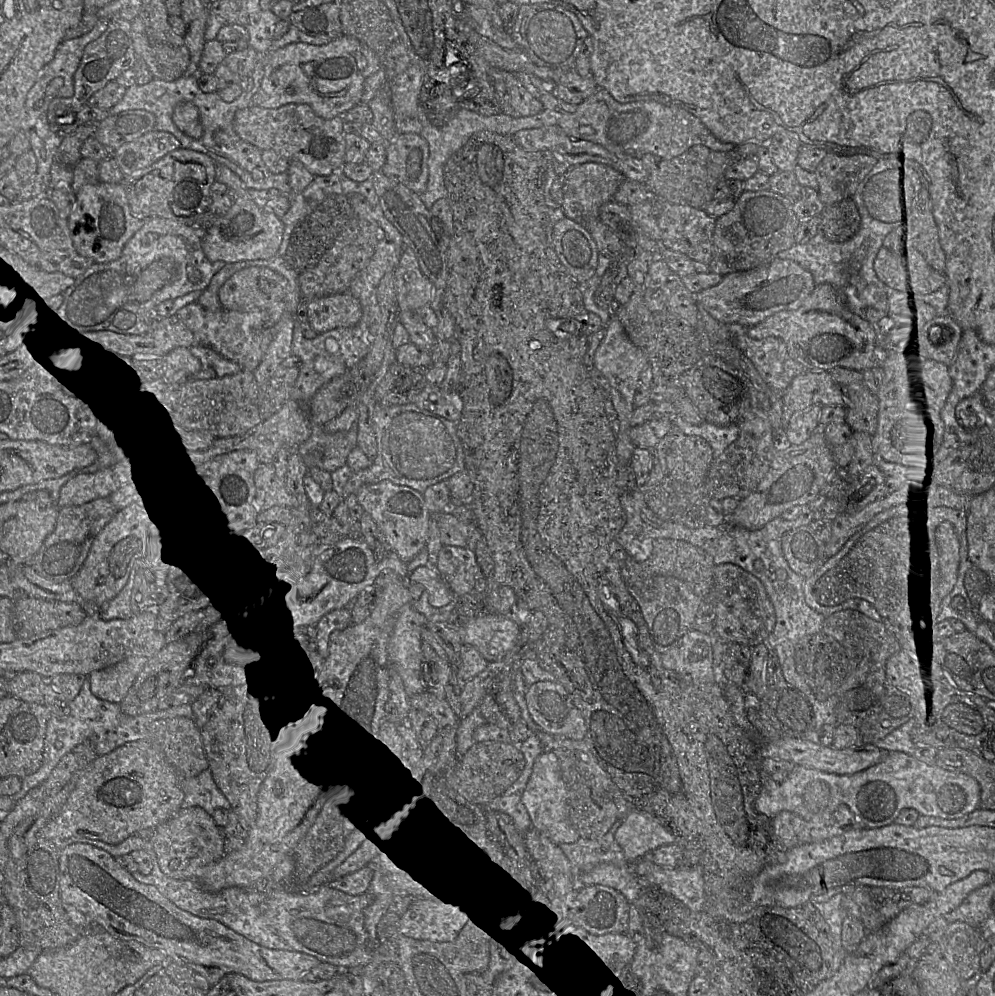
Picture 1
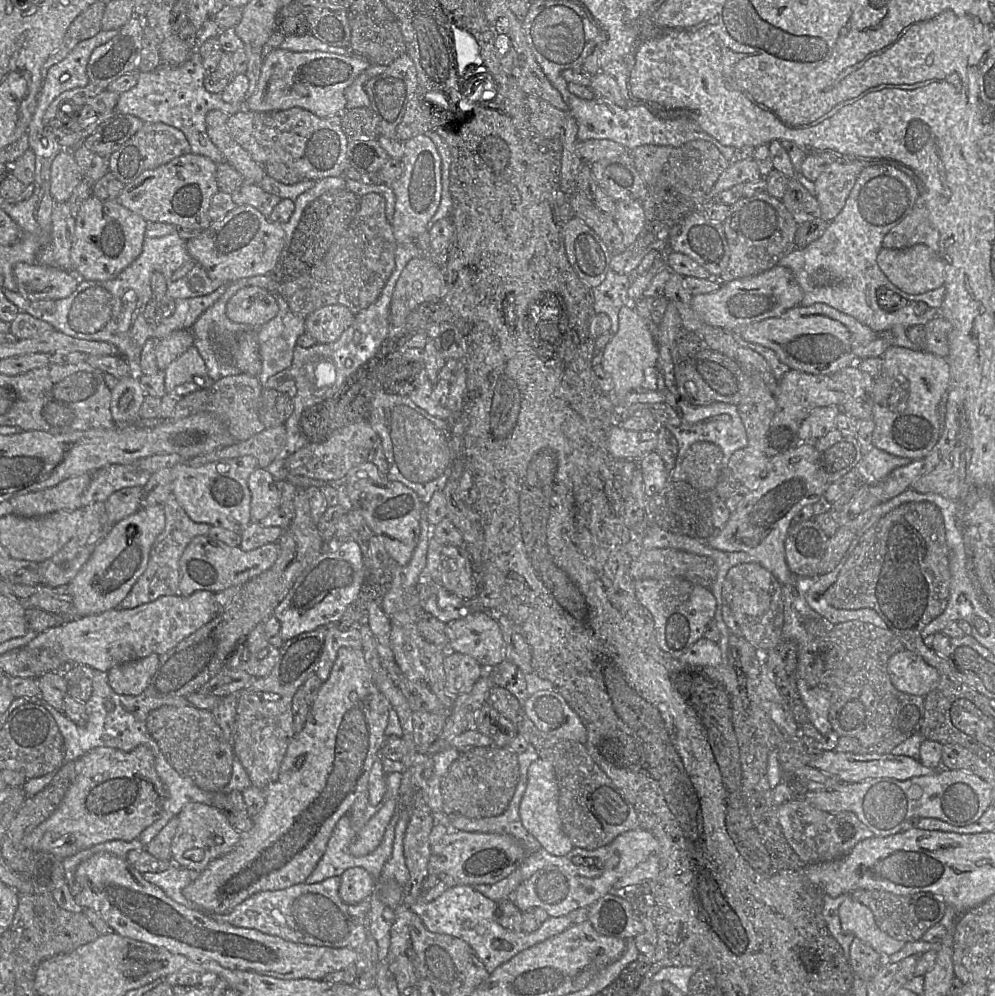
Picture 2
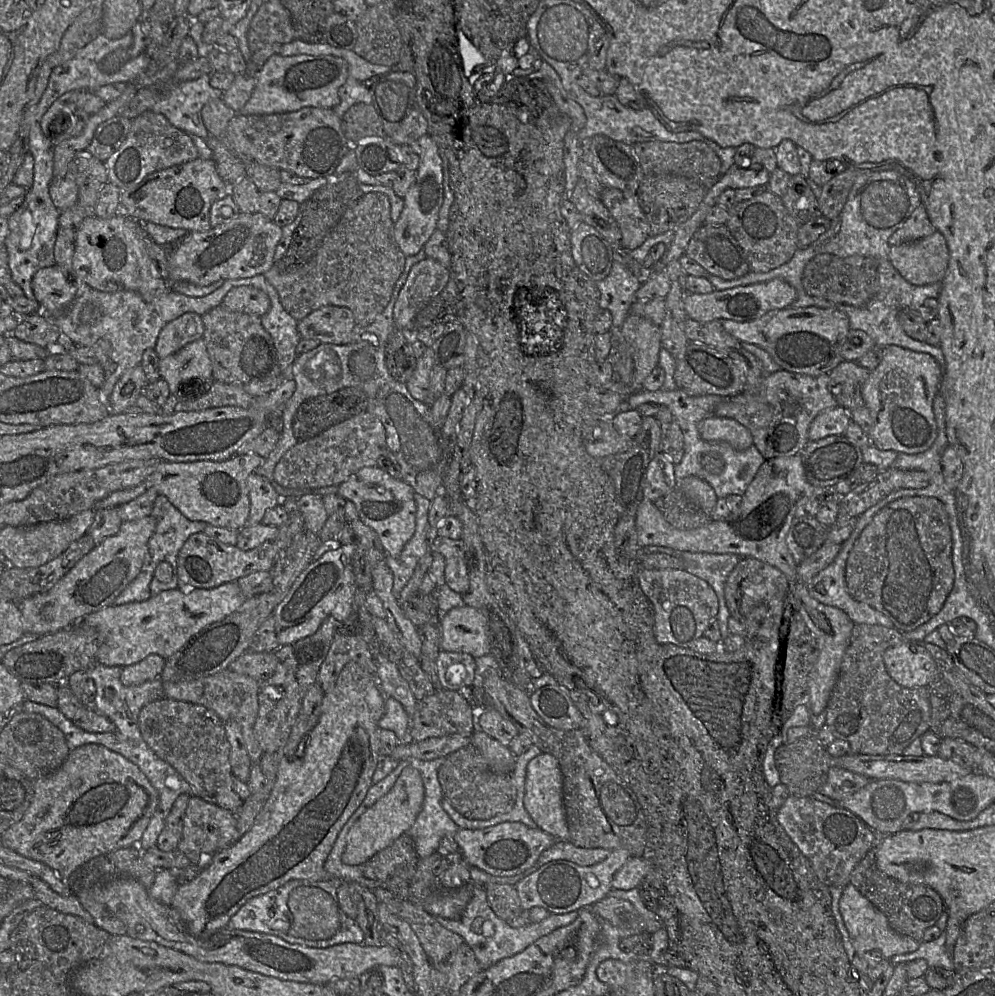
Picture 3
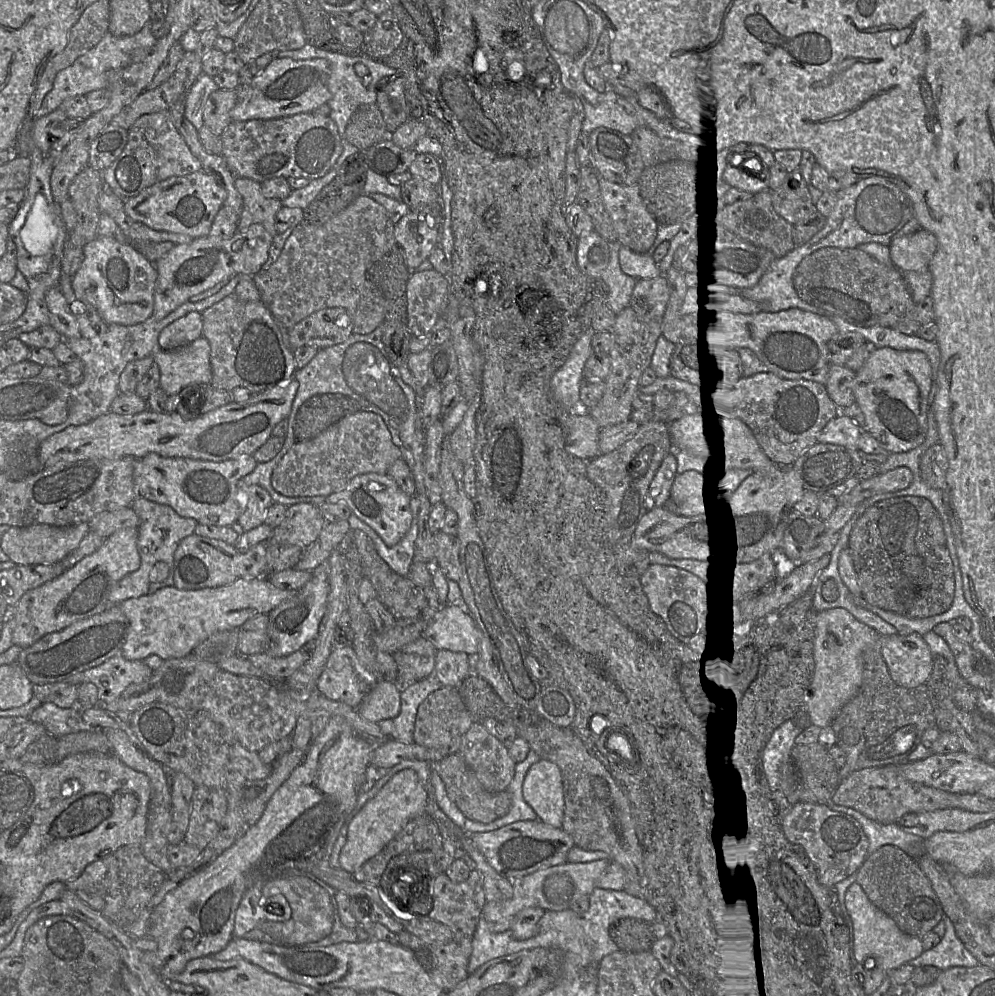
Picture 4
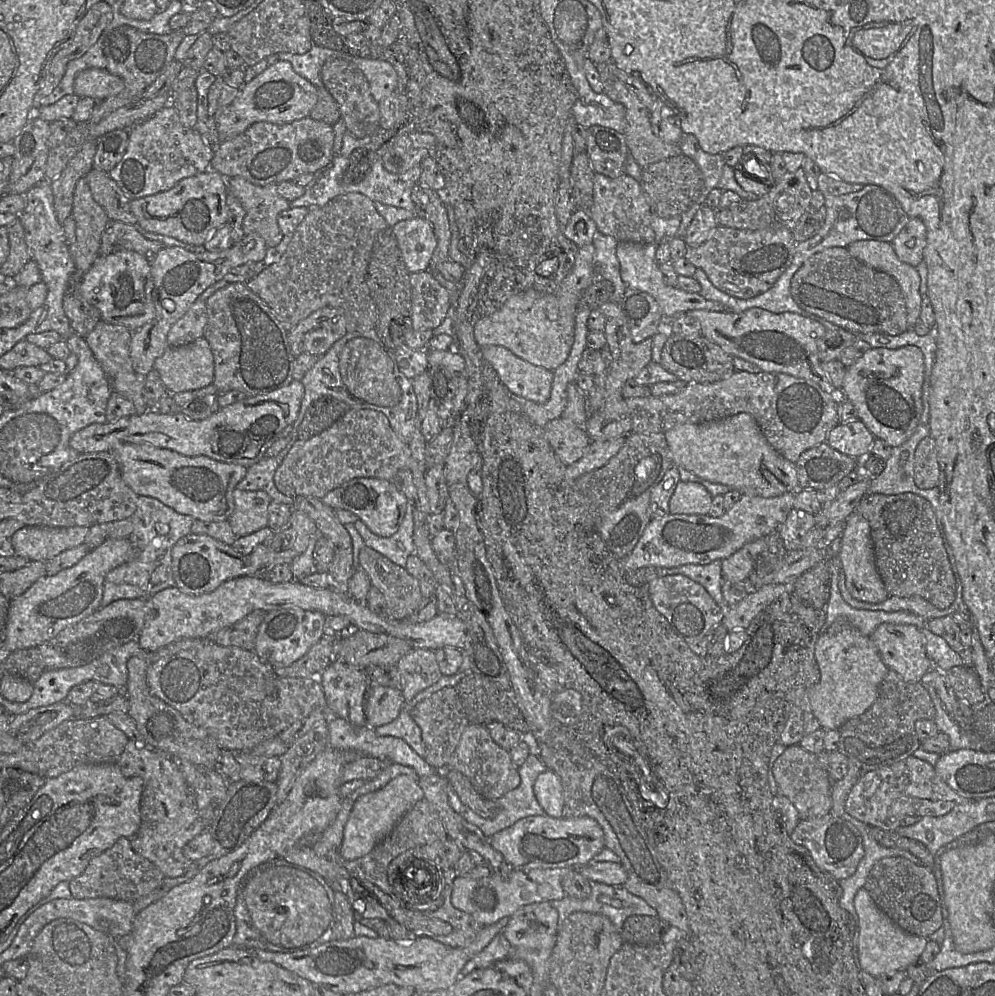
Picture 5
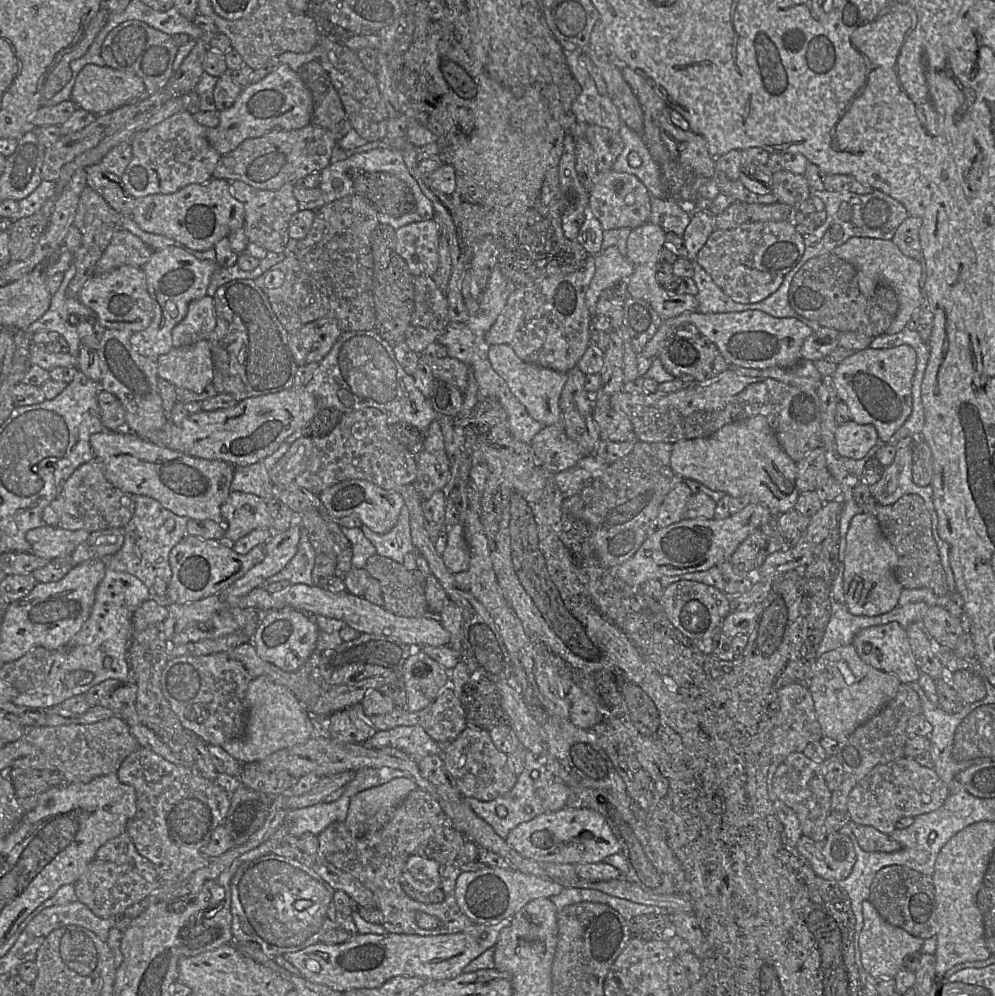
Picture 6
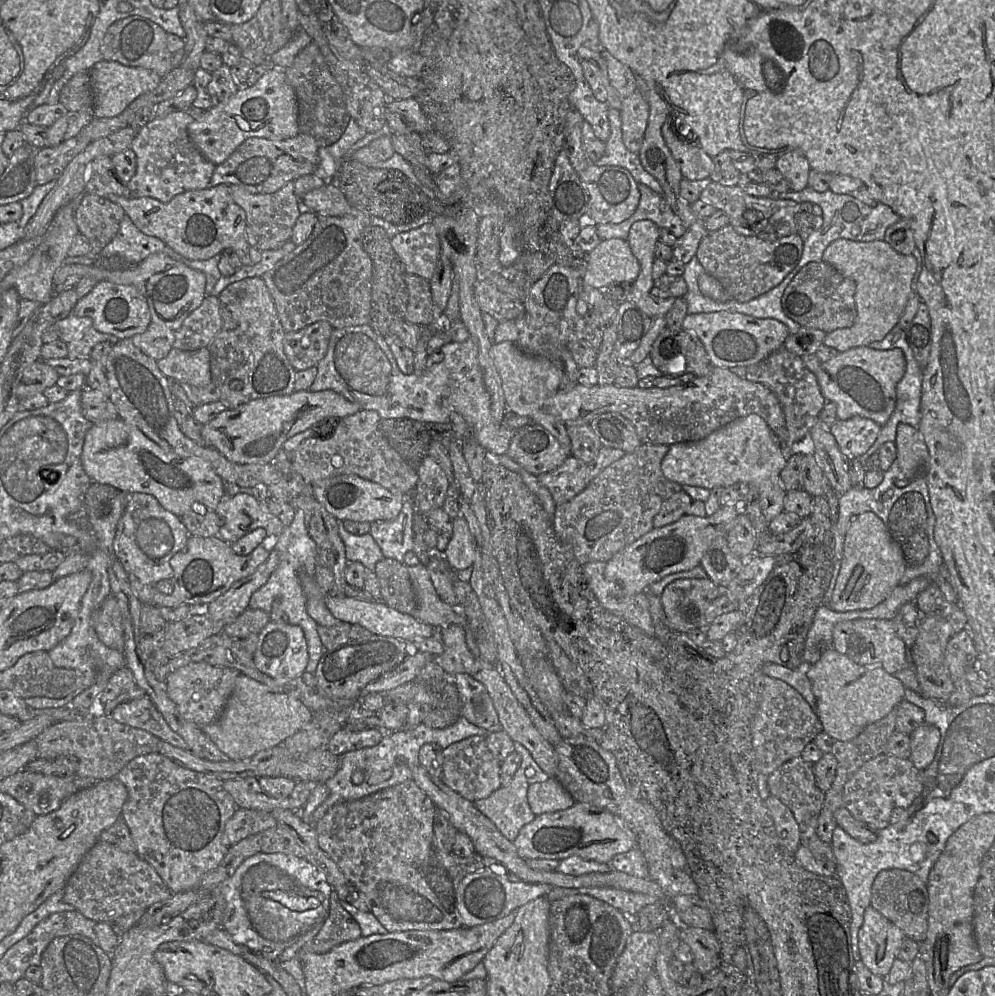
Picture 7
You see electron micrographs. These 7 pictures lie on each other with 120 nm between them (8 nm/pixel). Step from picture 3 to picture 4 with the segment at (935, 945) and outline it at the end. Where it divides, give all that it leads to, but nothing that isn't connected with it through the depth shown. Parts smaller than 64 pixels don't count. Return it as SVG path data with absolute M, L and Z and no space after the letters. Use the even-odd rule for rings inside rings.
M944 914L946 932L940 943L930 950L925 950L917 958L911 960L910 965L935 966L941 971L953 967L975 967L978 960L966 949L957 937L952 921Z

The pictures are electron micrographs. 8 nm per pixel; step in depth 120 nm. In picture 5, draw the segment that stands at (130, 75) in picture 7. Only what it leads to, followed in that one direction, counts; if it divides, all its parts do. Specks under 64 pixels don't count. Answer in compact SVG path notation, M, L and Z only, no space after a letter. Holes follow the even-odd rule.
M87 68L74 80L74 94L79 98L91 97L103 101L123 91L125 83L106 69Z

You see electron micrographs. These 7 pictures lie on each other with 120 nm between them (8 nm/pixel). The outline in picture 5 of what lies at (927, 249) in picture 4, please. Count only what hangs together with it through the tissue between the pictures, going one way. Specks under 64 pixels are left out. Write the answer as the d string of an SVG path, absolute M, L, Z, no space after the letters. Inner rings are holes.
M910 218L891 244L901 262L916 267L923 260L926 237L923 221L920 218Z

